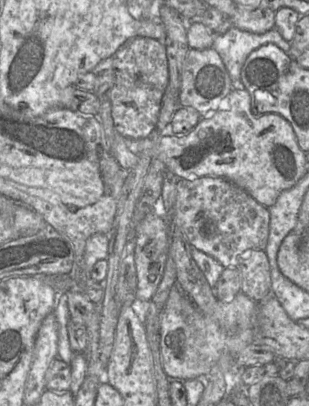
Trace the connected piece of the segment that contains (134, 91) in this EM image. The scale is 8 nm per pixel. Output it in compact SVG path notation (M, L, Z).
M135 37L113 56L115 81L108 91L115 130L126 139L143 139L156 128L161 103L169 84L165 45L149 37Z

